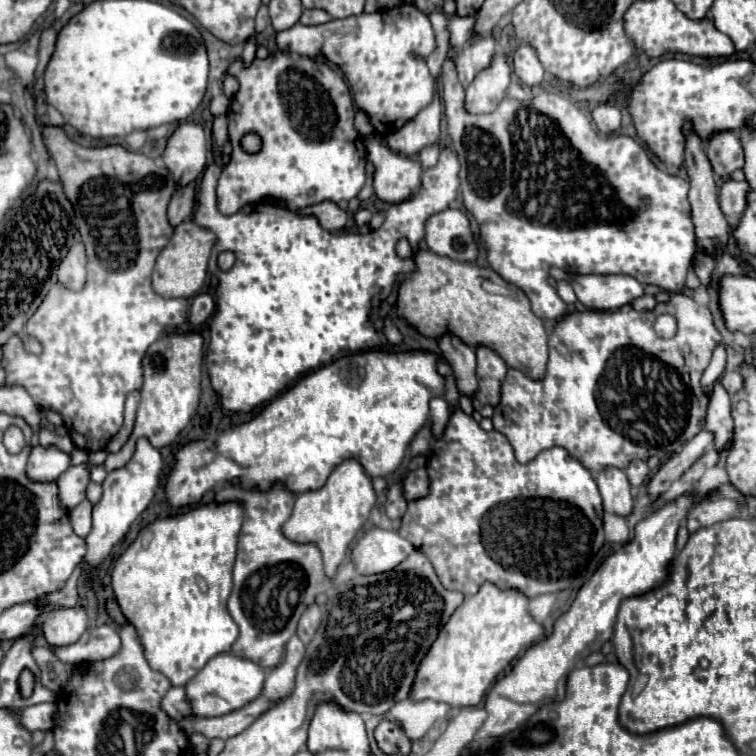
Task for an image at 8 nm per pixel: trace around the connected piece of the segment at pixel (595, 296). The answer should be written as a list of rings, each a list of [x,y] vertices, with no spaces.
[[[579,274],[571,278],[571,286],[577,298],[591,310],[617,310],[645,294],[645,286],[627,274]]]

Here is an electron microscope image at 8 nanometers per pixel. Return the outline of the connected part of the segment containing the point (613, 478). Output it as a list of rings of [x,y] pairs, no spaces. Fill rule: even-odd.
[[[605,468],[597,476],[597,484],[603,496],[605,512],[617,514],[617,516],[629,516],[633,510],[633,496],[631,496],[631,484],[627,480],[627,474],[619,468]]]

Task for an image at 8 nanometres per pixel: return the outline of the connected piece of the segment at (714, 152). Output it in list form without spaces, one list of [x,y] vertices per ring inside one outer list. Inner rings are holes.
[[[719,132],[705,144],[707,158],[713,172],[719,176],[729,176],[733,170],[743,168],[745,154],[735,132]]]

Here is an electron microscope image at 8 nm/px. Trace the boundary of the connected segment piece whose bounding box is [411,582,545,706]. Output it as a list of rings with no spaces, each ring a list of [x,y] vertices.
[[[485,582],[475,596],[469,596],[441,628],[431,652],[419,666],[413,700],[435,700],[451,706],[477,706],[491,682],[509,666],[519,650],[529,648],[543,638],[545,630],[527,610],[529,598],[513,588],[501,590],[491,582]]]

